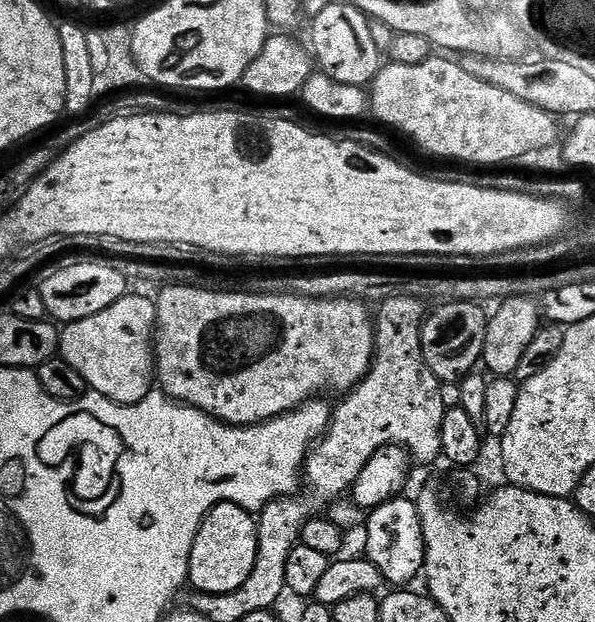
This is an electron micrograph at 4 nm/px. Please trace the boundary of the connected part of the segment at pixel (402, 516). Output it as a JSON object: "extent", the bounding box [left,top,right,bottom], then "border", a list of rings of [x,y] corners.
{"extent":[365,496,425,588],"border":[[[407,496],[391,498],[375,510],[370,511],[365,518],[367,526],[367,551],[365,557],[381,572],[384,583],[392,587],[403,588],[415,577],[423,574],[425,560],[425,544],[423,543],[423,529],[419,519],[419,507]]]}

